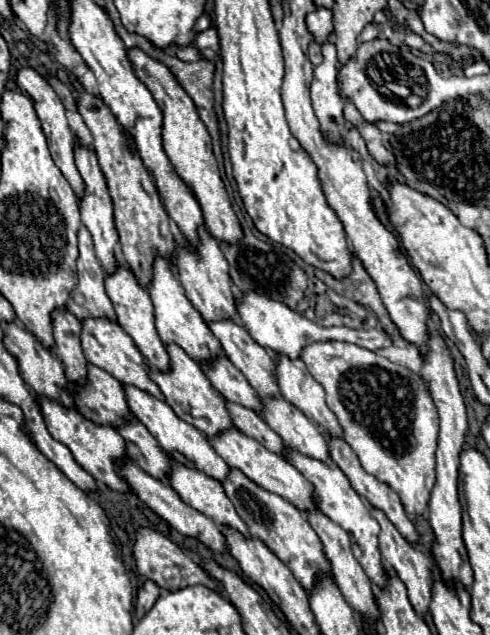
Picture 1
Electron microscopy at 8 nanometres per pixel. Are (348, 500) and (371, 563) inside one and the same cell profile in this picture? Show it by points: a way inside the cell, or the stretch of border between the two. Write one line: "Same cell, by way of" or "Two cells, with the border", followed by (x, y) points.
Same cell, by way of (367, 532)

